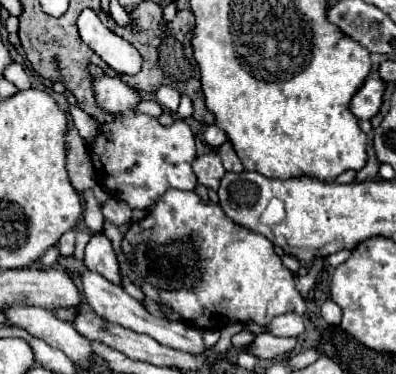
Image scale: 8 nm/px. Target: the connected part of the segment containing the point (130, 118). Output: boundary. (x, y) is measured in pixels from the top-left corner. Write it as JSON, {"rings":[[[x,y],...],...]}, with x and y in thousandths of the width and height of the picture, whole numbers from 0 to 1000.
{"rings":[[[235,171],[225,193],[240,209],[235,235],[250,283],[301,310],[290,326],[255,332],[250,364],[225,390],[225,417],[250,492],[285,524],[316,535],[331,556],[351,561],[371,556],[371,545],[391,545],[391,535],[427,503],[487,508],[497,497],[492,465],[482,460],[482,439],[492,428],[492,369],[477,337],[467,326],[407,337],[386,310],[341,305],[336,294],[356,262],[336,235],[321,235],[306,209],[260,198]]]}

